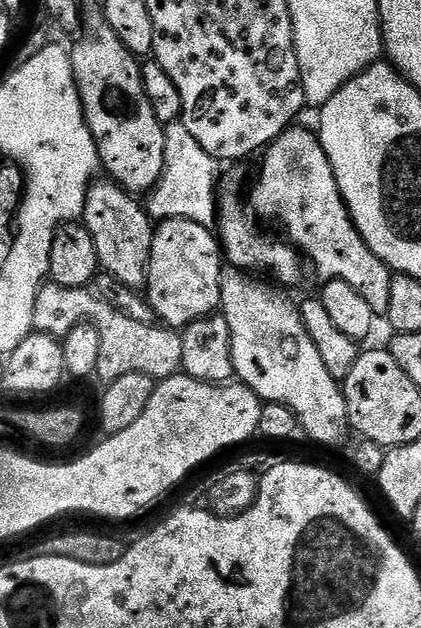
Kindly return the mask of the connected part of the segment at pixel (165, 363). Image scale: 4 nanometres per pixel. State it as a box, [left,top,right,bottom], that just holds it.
[96,305,183,381]

